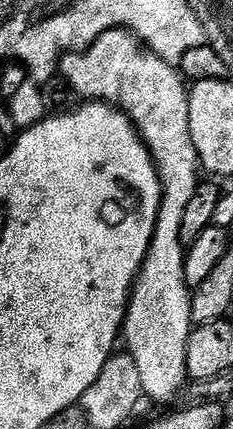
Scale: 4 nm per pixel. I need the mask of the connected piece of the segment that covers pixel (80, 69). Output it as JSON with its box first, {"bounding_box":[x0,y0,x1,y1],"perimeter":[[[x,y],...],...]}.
{"bounding_box":[60,29,200,401],"perimeter":[[[109,29],[86,50],[66,52],[60,59],[60,77],[61,73],[63,79],[82,96],[82,99],[90,103],[113,105],[127,113],[150,149],[154,164],[158,166],[158,177],[162,181],[158,222],[154,228],[154,238],[146,261],[139,269],[134,288],[130,291],[121,336],[124,341],[126,337],[125,348],[136,361],[137,370],[140,371],[143,394],[154,401],[170,401],[185,387],[186,381],[188,382],[188,339],[194,325],[192,286],[186,276],[187,250],[182,243],[182,224],[184,211],[188,211],[188,203],[192,203],[192,195],[196,195],[200,184],[200,162],[190,130],[188,85],[181,72],[171,62],[165,61],[157,52],[147,48],[129,29]]]}

